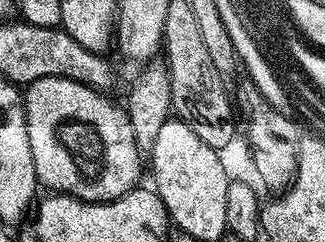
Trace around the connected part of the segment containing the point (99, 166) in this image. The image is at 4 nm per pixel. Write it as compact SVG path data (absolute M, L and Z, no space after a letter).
M65 76L61 77L43 77L28 85L24 89L23 99L25 102L25 117L27 118L27 138L31 142L31 158L35 158L35 174L37 175L38 185L42 189L48 190L53 194L64 194L67 196L74 196L80 200L114 200L123 194L127 194L132 188L138 187L141 176L141 160L142 155L137 150L137 143L133 137L131 130L131 122L129 121L129 113L122 107L116 108L111 101L106 99L100 91L94 88L89 88L87 85L80 84L77 81L69 80Z

